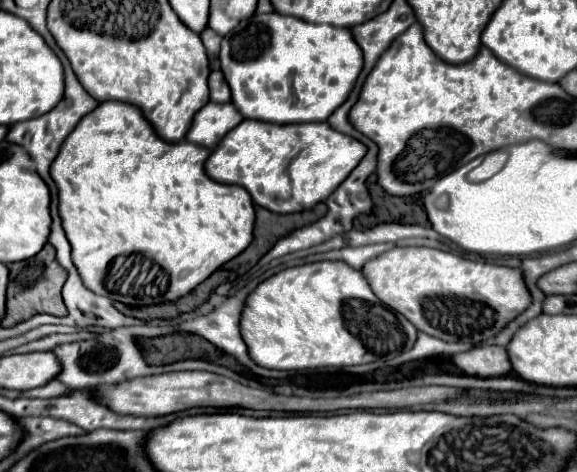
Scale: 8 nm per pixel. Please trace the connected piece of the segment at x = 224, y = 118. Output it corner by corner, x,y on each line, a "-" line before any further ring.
207,102
193,116
193,122
185,134
185,140
205,148
215,148
217,142
225,136
225,132
235,128
241,120
243,116
237,112
237,108
231,102
227,104

